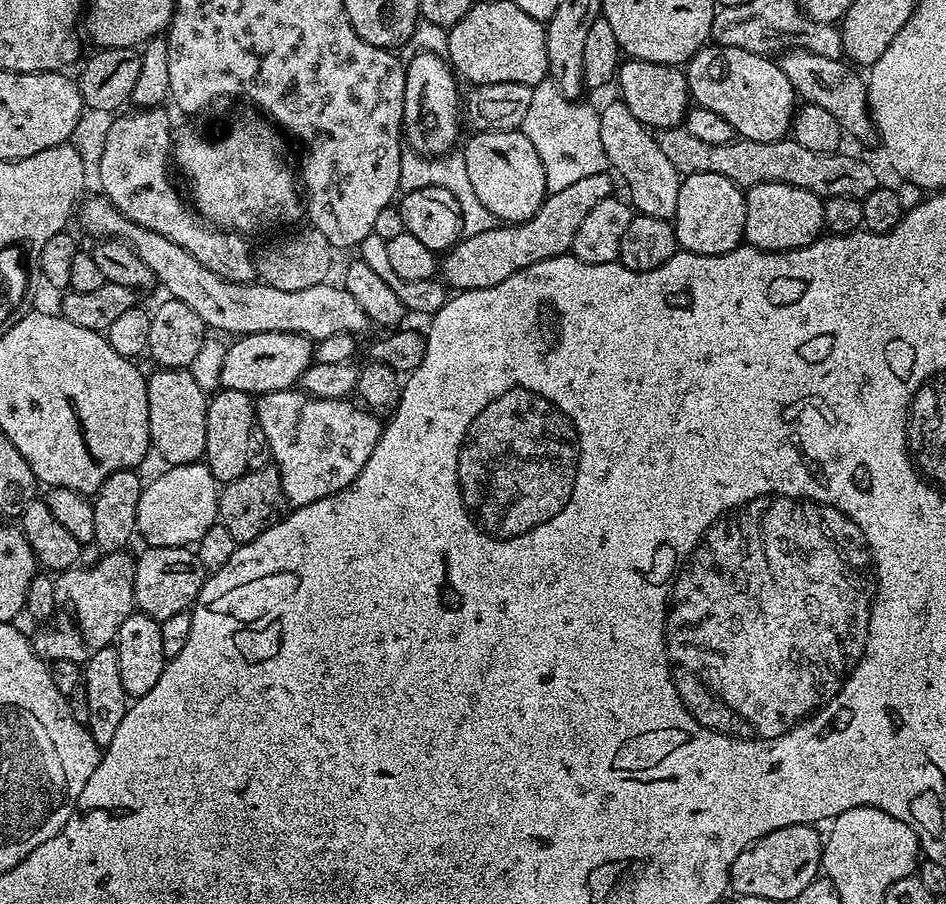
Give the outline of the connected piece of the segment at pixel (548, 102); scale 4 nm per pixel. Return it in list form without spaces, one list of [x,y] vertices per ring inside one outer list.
[[[546,79],[533,85],[530,103],[520,131],[534,145],[546,174],[547,193],[558,193],[579,179],[605,171],[609,165],[601,141],[599,111],[582,103],[570,101],[558,90],[555,81]]]

